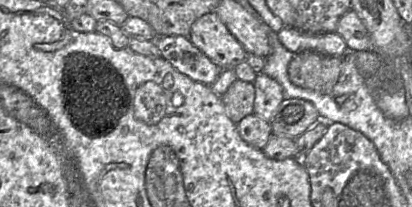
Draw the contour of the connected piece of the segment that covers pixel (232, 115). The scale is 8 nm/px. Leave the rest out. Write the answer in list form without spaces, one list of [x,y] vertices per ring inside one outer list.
[[[237,79],[221,98],[227,116],[235,124],[254,113],[255,87],[251,82]]]

